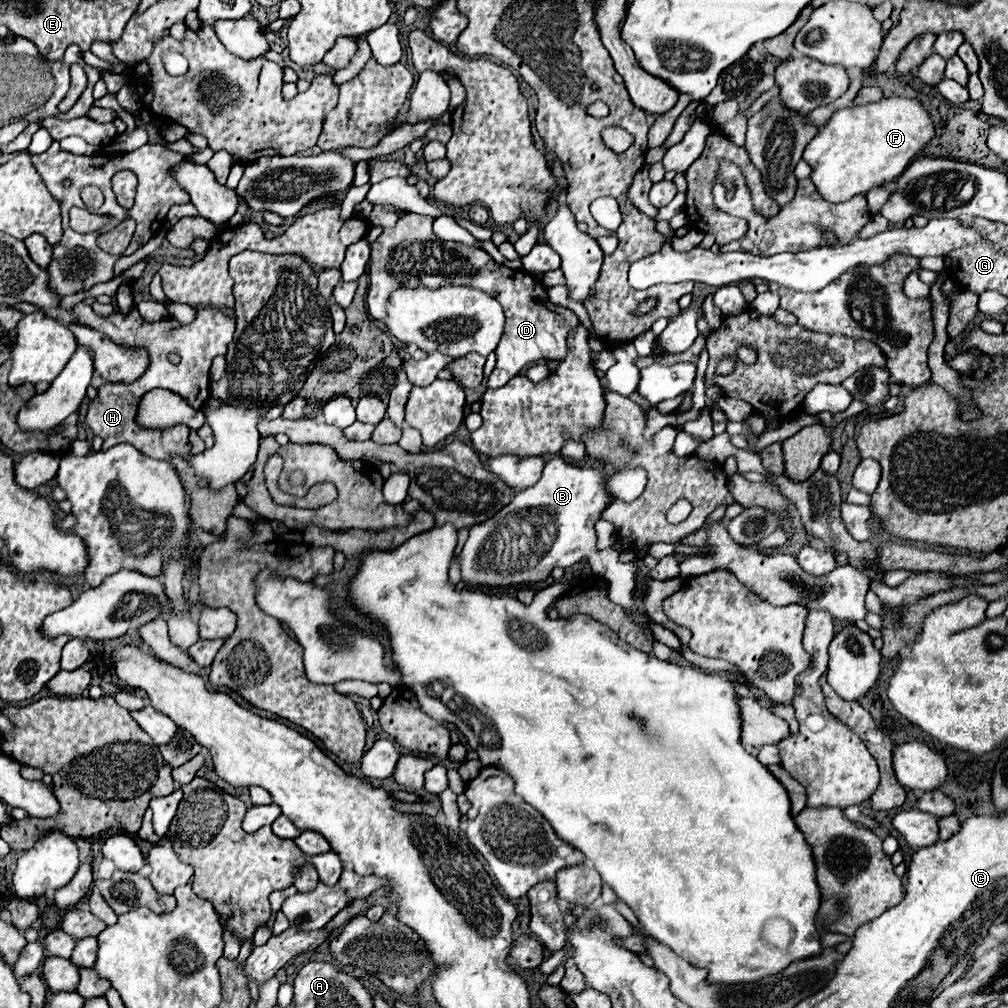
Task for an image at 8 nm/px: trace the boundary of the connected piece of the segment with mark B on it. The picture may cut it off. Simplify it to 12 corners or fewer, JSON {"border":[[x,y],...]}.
{"border":[[563,456],[473,526],[469,586],[545,580],[589,560],[633,610],[635,564],[595,550],[609,470]]}

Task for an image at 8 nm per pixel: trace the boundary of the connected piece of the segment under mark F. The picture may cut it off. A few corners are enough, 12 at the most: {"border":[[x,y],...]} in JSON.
{"border":[[919,100],[837,110],[805,146],[821,198],[895,180],[933,134]]}

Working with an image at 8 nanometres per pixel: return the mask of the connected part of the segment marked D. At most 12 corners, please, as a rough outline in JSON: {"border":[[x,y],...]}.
{"border":[[403,214],[371,244],[367,312],[471,284],[505,312],[487,388],[567,354],[579,318],[527,272]]}

